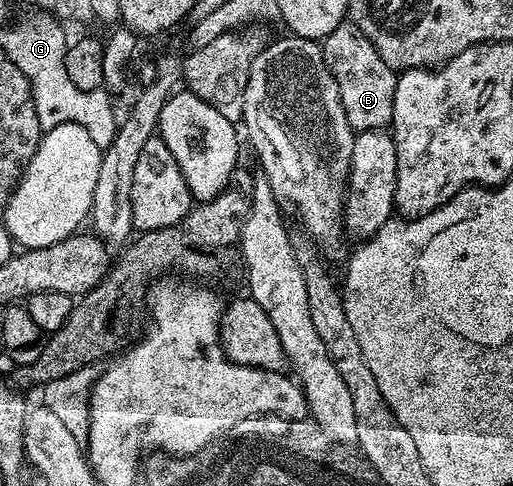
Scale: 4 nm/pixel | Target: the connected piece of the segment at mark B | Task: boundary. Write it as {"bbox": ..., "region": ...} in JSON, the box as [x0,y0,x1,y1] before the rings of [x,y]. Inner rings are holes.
{"bbox":[321,23,398,133],"region":[[[352,23],[338,25],[336,31],[324,38],[321,47],[322,57],[336,79],[340,103],[344,107],[344,115],[348,115],[350,128],[358,133],[369,129],[386,129],[392,119],[392,103],[398,82],[395,70],[380,59],[376,47],[372,47],[369,39]]]}

